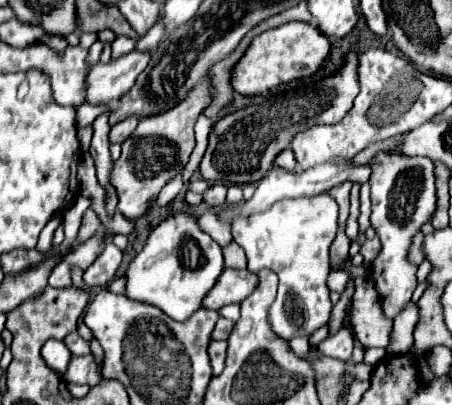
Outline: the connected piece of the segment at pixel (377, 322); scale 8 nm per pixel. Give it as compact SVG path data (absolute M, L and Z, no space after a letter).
M357 277L355 281L355 293L353 293L353 299L351 299L351 309L349 309L349 327L353 329L355 333L355 339L363 345L363 347L385 347L391 343L391 321L385 319L381 315L381 309L377 307L379 299L377 299L377 293L373 291L373 283L369 283L367 277Z

